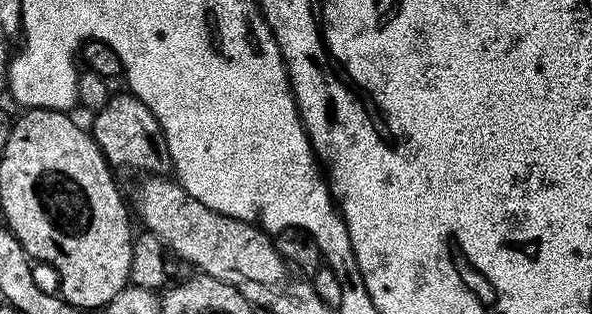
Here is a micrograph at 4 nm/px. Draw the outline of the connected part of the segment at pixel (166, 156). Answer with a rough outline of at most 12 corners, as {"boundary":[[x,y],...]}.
{"boundary":[[109,94],[90,134],[116,169],[171,172],[164,130],[137,95]]}

